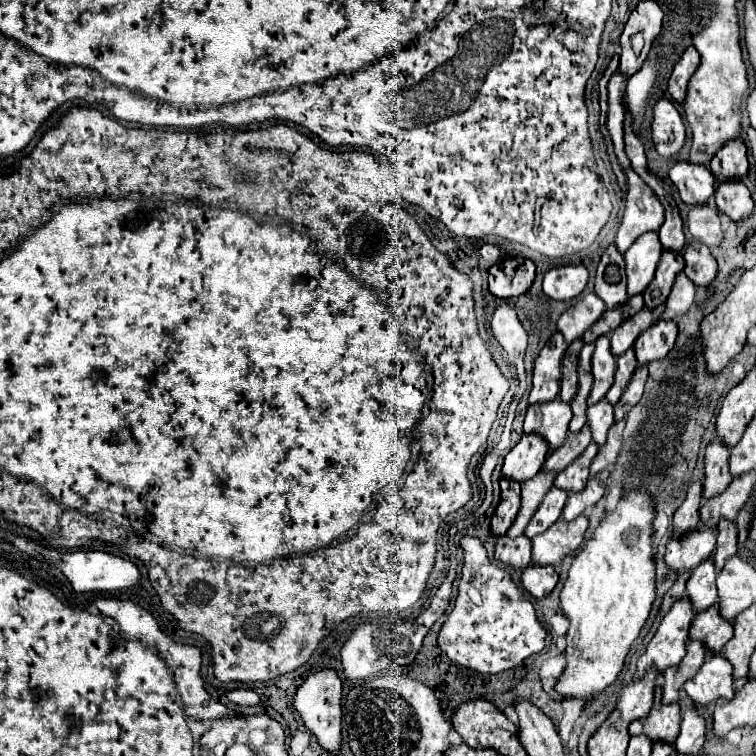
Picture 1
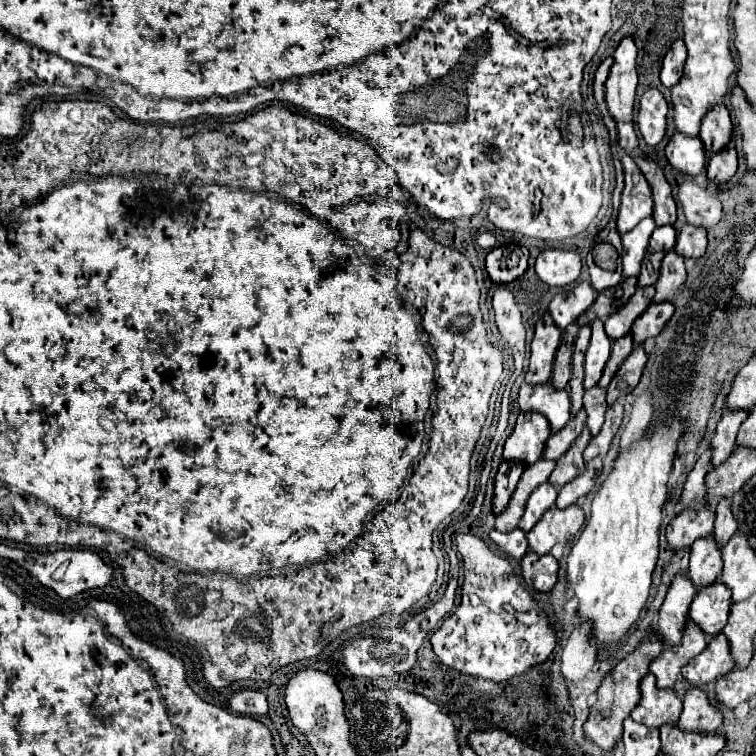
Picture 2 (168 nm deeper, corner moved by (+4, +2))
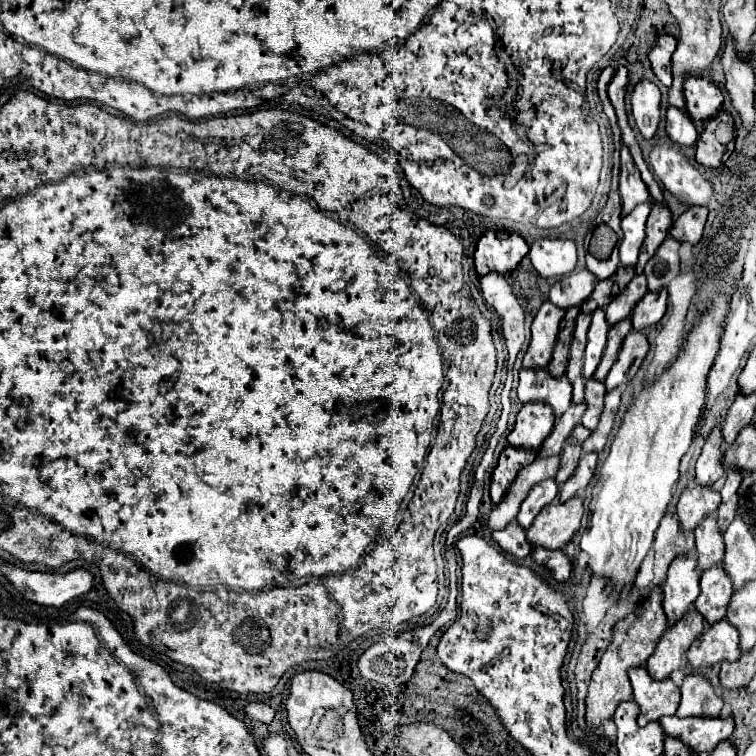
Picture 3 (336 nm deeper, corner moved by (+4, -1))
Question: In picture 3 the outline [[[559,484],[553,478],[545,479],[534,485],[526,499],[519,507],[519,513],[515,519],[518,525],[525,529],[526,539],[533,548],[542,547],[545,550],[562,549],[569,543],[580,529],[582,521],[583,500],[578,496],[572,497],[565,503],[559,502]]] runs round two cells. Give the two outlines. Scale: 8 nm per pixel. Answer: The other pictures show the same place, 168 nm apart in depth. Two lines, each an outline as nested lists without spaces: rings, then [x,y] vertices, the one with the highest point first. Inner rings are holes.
[[[553,478],[545,479],[534,485],[526,499],[519,507],[519,513],[515,519],[522,529],[531,527],[534,519],[543,507],[555,502],[559,496],[559,484]]]
[[[578,496],[565,503],[557,499],[547,507],[543,507],[531,527],[525,530],[529,545],[545,550],[561,550],[576,536],[584,512],[583,500]]]

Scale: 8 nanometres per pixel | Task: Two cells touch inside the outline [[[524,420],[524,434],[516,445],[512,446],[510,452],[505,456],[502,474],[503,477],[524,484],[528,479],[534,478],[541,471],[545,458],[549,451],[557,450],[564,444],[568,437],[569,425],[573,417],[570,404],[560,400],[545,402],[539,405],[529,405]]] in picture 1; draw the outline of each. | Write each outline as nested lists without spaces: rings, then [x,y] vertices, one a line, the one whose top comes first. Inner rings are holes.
[[[560,400],[529,405],[524,420],[524,433],[537,434],[549,445],[549,451],[557,450],[568,437],[573,417],[570,404]]]
[[[524,433],[516,445],[505,456],[503,477],[524,484],[541,471],[549,454],[549,445],[537,434]]]

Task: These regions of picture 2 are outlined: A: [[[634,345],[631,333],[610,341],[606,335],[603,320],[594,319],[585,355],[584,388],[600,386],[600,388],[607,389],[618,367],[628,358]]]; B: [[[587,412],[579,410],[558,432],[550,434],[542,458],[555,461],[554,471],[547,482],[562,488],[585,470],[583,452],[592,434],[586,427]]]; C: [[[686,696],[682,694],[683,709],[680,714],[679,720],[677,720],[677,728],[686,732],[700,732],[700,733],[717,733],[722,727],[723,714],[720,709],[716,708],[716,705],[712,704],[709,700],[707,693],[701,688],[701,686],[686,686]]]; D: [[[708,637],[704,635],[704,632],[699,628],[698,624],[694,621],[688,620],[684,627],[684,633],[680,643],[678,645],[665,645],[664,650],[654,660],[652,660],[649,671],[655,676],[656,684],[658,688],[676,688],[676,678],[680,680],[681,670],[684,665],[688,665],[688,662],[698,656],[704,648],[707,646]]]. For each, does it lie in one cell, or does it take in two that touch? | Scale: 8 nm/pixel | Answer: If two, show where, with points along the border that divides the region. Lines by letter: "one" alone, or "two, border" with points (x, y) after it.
A: two, border (612, 341), (607, 362), (603, 366), (601, 375), (596, 383), (597, 385)
B: two, border (585, 426), (565, 452), (555, 461)
C: one
D: one

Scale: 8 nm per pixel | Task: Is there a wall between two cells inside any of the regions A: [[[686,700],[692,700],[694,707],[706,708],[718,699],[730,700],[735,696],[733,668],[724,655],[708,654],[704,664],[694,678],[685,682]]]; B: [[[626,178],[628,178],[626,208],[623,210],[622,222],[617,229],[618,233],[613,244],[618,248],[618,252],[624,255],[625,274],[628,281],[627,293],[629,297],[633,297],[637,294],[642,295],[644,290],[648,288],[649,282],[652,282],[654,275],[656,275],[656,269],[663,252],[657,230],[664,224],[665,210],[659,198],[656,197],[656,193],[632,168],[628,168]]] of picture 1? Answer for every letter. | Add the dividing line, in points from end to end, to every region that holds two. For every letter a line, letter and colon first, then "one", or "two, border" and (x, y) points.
A: one
B: two, border (656, 231), (649, 230), (643, 233), (624, 254)

